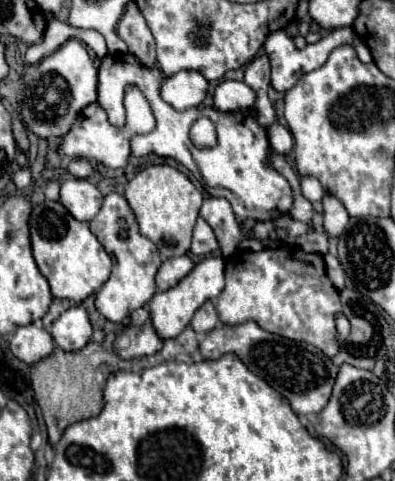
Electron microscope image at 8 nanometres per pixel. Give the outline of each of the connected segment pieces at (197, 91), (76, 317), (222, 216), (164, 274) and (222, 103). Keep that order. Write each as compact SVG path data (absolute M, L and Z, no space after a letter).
M179 71L177 75L165 77L163 85L161 85L161 97L163 97L163 101L167 101L177 111L201 105L201 101L205 99L205 93L207 93L207 79L199 71Z
M69 307L51 325L51 337L63 351L81 351L92 334L93 329L83 307Z
M207 197L203 201L201 217L213 227L223 257L231 257L243 239L265 239L269 231L277 227L277 221L257 221L255 229L243 231L231 211L231 203L217 197Z
M187 255L171 257L163 261L163 265L157 271L157 291L167 291L169 287L175 287L191 269L193 269L193 263Z
M221 81L213 93L213 101L215 107L221 111L243 111L253 107L255 93L245 83Z

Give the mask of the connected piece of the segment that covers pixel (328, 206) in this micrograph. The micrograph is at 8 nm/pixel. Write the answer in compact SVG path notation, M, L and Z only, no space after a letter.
M325 195L323 199L323 227L329 237L339 237L347 227L347 211L339 199Z

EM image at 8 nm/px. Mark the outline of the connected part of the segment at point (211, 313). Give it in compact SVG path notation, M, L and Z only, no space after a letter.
M205 301L193 315L193 321L191 321L191 327L197 331L197 333L207 333L211 329L215 329L215 323L217 323L217 311L213 307L211 301Z

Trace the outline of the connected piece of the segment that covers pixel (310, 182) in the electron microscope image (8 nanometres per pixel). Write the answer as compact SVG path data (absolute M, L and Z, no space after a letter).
M301 177L301 191L311 203L321 201L323 195L325 195L321 183L317 183L317 179L313 179L313 177Z

